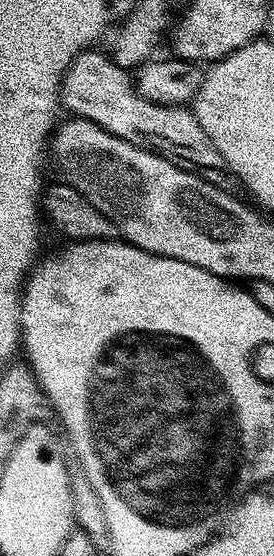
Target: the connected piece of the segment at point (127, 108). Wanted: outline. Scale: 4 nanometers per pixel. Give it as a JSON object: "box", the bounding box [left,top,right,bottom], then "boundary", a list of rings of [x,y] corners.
{"box":[59,49,231,188],"boundary":[[[86,49],[71,61],[65,71],[59,88],[59,103],[69,110],[70,116],[86,119],[127,141],[136,147],[142,147],[162,155],[179,166],[198,173],[207,173],[209,182],[217,187],[228,188],[231,180],[225,159],[215,149],[211,137],[203,133],[203,125],[194,117],[188,106],[152,103],[137,91],[134,76],[108,54],[98,49]]]}

